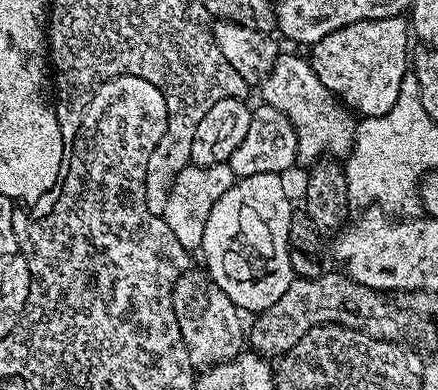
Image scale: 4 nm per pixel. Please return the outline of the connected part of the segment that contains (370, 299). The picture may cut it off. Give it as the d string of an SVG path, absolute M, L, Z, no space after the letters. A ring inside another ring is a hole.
M325 271L319 278L295 277L279 300L258 312L247 331L247 341L256 353L275 359L294 347L303 334L303 323L314 323L333 317L345 317L345 313L395 313L396 302L388 292L377 291L359 285L344 272Z

